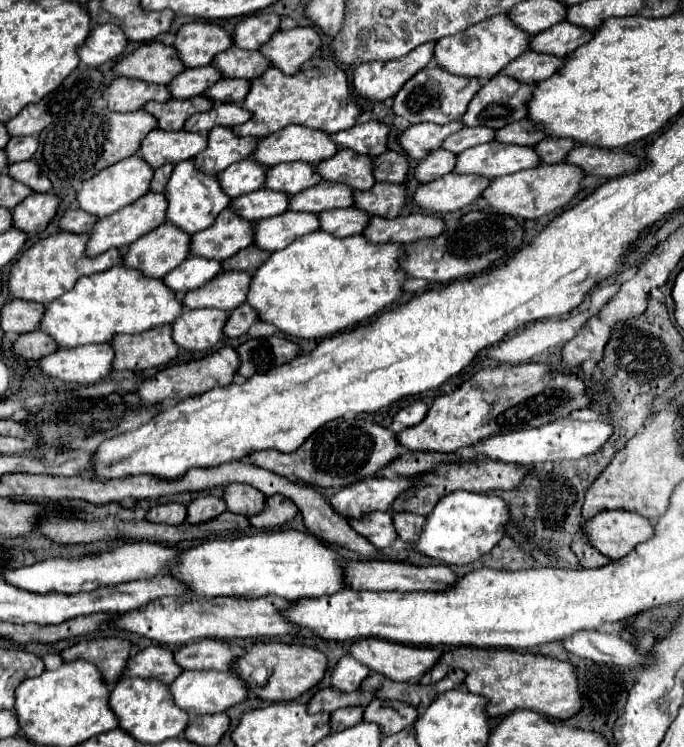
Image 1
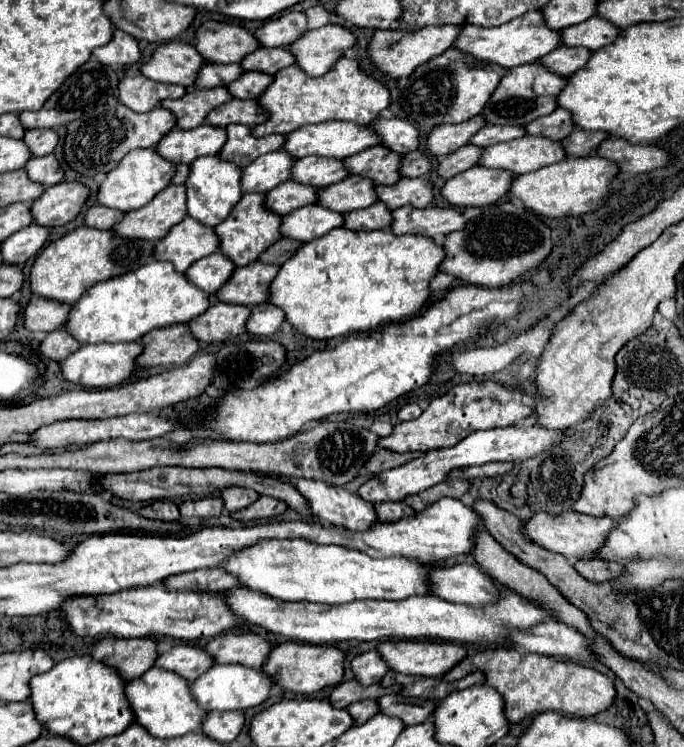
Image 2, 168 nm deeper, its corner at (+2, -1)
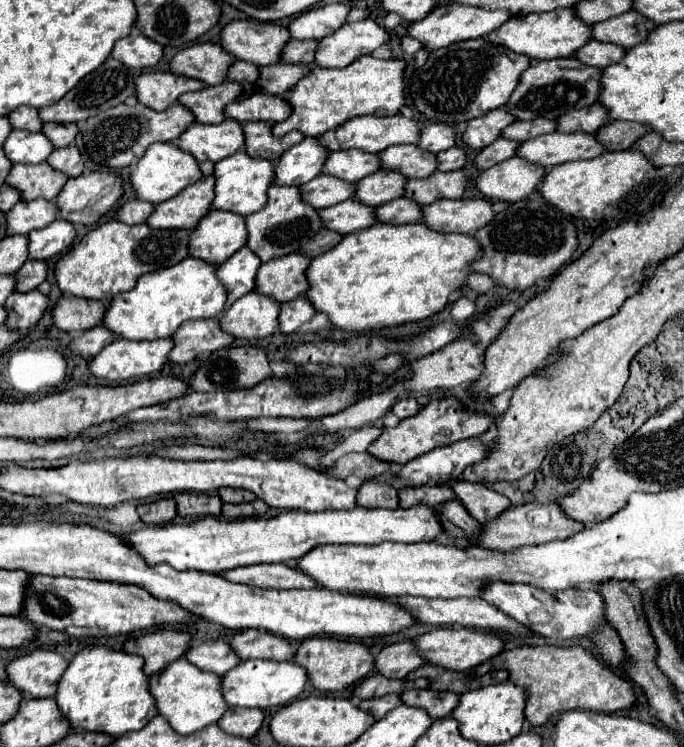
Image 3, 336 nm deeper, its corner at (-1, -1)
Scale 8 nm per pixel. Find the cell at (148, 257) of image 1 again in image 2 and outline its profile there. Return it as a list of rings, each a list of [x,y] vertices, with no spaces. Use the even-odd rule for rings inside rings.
[[[184,217],[170,233],[156,243],[154,259],[170,261],[178,273],[184,273],[194,261],[214,253],[218,237],[212,227],[200,225],[196,219]]]

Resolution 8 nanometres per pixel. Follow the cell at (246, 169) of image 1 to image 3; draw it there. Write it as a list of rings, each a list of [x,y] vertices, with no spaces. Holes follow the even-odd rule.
[[[305,137],[297,147],[291,147],[281,155],[275,167],[275,183],[279,185],[303,185],[315,179],[325,159],[329,157],[329,149],[319,143],[315,137]]]

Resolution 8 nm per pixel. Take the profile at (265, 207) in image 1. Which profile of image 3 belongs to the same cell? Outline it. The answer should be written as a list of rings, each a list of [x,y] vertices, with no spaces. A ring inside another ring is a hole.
[[[319,175],[313,181],[301,185],[301,193],[309,205],[325,209],[351,199],[355,195],[355,185],[331,175]]]

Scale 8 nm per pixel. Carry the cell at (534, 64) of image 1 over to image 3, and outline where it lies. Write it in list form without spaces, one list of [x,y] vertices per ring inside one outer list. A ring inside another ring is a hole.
[[[589,41],[585,47],[581,47],[577,51],[575,57],[587,65],[605,69],[605,67],[617,63],[619,59],[623,59],[623,55],[625,55],[623,47],[617,47],[611,43],[601,43],[601,41]]]

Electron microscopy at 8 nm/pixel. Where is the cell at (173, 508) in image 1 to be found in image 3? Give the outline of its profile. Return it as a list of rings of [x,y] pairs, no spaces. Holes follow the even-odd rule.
[[[167,497],[167,499],[157,499],[153,503],[137,505],[137,513],[139,513],[141,521],[147,523],[147,525],[153,525],[153,523],[169,523],[177,515],[175,499],[173,497]]]

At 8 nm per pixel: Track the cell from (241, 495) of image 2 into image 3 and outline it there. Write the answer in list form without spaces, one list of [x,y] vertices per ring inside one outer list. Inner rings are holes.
[[[219,489],[219,497],[223,499],[223,503],[247,503],[253,501],[255,495],[245,491],[245,489]]]

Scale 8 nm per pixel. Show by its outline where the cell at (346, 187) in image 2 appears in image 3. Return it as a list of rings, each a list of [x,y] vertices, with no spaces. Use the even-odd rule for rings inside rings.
[[[379,169],[377,173],[367,175],[357,183],[355,197],[365,205],[379,207],[383,203],[399,199],[405,193],[405,183],[407,183],[405,175],[389,169]]]

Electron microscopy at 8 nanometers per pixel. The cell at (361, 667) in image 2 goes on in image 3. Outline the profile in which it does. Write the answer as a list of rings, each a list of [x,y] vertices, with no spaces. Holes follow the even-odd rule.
[[[409,639],[403,643],[383,647],[381,653],[377,655],[375,667],[383,677],[403,679],[403,677],[407,677],[407,673],[419,669],[423,663],[425,663],[425,659],[419,655],[417,647]]]

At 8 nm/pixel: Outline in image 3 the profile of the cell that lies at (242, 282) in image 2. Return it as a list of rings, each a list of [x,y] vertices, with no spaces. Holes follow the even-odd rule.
[[[291,253],[281,259],[263,263],[257,273],[257,293],[273,295],[281,303],[305,295],[305,291],[309,289],[305,267],[309,267],[309,263],[311,259],[301,253]]]

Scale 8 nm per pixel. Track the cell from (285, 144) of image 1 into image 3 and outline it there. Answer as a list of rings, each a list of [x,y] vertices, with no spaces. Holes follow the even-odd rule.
[[[393,115],[393,117],[355,117],[355,119],[349,119],[347,123],[339,125],[337,129],[321,135],[319,139],[331,151],[361,149],[361,151],[367,151],[367,153],[381,153],[391,145],[417,143],[419,135],[421,135],[421,123],[417,119],[407,119],[403,115]]]

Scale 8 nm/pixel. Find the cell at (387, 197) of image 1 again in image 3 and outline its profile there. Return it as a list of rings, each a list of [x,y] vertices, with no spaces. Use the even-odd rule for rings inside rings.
[[[437,171],[427,179],[409,179],[405,195],[421,205],[431,205],[439,199],[459,199],[467,187],[465,171]]]

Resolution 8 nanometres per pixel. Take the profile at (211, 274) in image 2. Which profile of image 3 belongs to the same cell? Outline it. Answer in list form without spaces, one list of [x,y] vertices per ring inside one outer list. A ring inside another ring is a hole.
[[[249,247],[239,249],[233,257],[229,257],[225,263],[219,265],[217,275],[223,281],[223,285],[229,289],[227,305],[231,305],[239,297],[255,289],[255,277],[259,267],[261,259],[257,259],[257,255]]]

